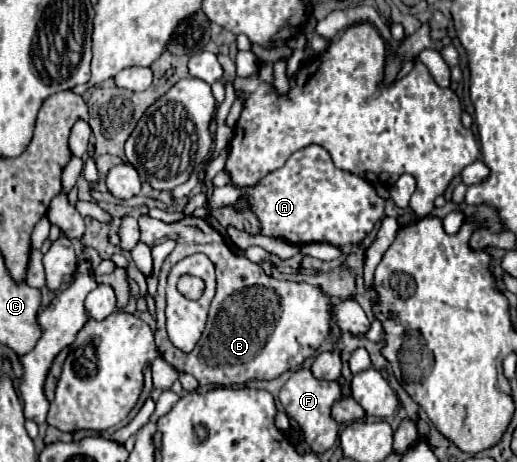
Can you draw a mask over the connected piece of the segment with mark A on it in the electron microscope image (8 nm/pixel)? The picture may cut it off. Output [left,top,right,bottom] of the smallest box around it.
[210,145,384,245]

